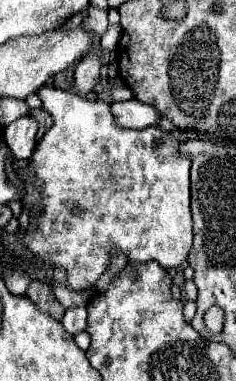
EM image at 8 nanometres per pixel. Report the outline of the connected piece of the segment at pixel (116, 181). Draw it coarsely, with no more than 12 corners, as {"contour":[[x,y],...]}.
{"contour":[[53,86],[19,232],[95,286],[115,254],[181,266],[191,160]]}

